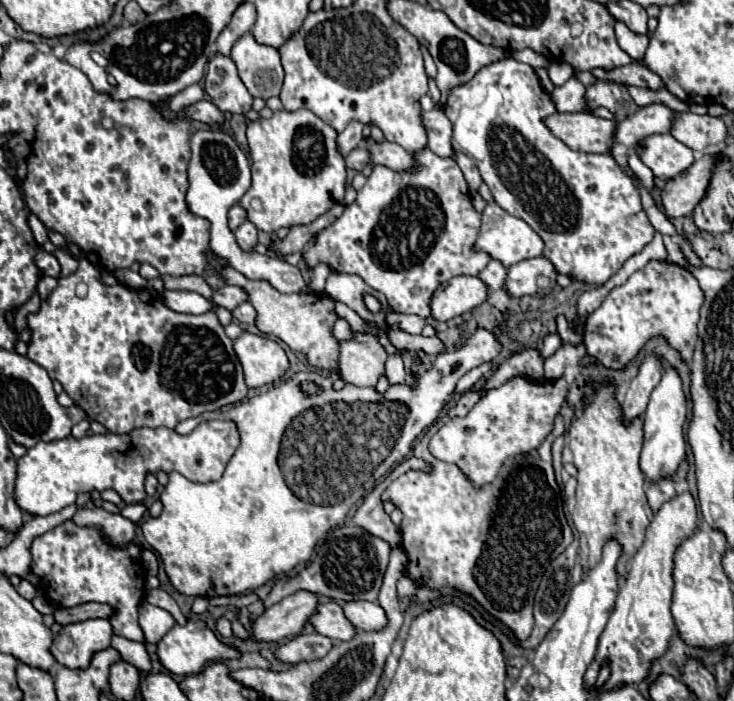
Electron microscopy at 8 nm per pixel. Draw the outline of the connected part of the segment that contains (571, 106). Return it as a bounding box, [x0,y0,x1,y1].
[552,77,586,111]

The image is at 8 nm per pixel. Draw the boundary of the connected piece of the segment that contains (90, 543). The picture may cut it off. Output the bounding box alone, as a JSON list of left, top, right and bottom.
[32,521,146,643]

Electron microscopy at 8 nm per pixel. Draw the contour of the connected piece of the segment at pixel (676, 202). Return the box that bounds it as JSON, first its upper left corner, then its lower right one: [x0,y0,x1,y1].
[662,155,712,217]

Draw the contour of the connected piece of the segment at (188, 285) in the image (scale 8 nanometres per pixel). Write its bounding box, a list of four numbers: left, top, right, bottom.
[162,275,212,301]

